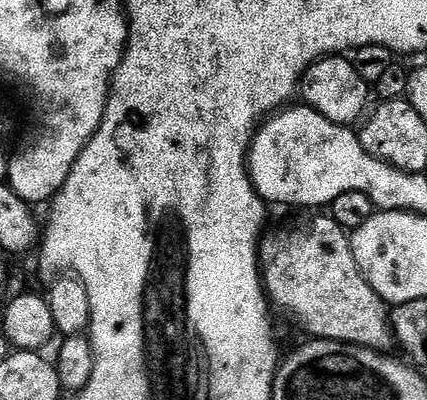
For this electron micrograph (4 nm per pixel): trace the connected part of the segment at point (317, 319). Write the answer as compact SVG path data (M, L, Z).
M330 216L315 218L308 226L296 230L279 230L262 239L259 250L261 277L267 301L276 311L280 310L291 322L296 322L312 339L324 342L346 342L348 346L364 346L366 350L390 351L393 346L393 327L388 303L365 280L353 256L351 234Z

